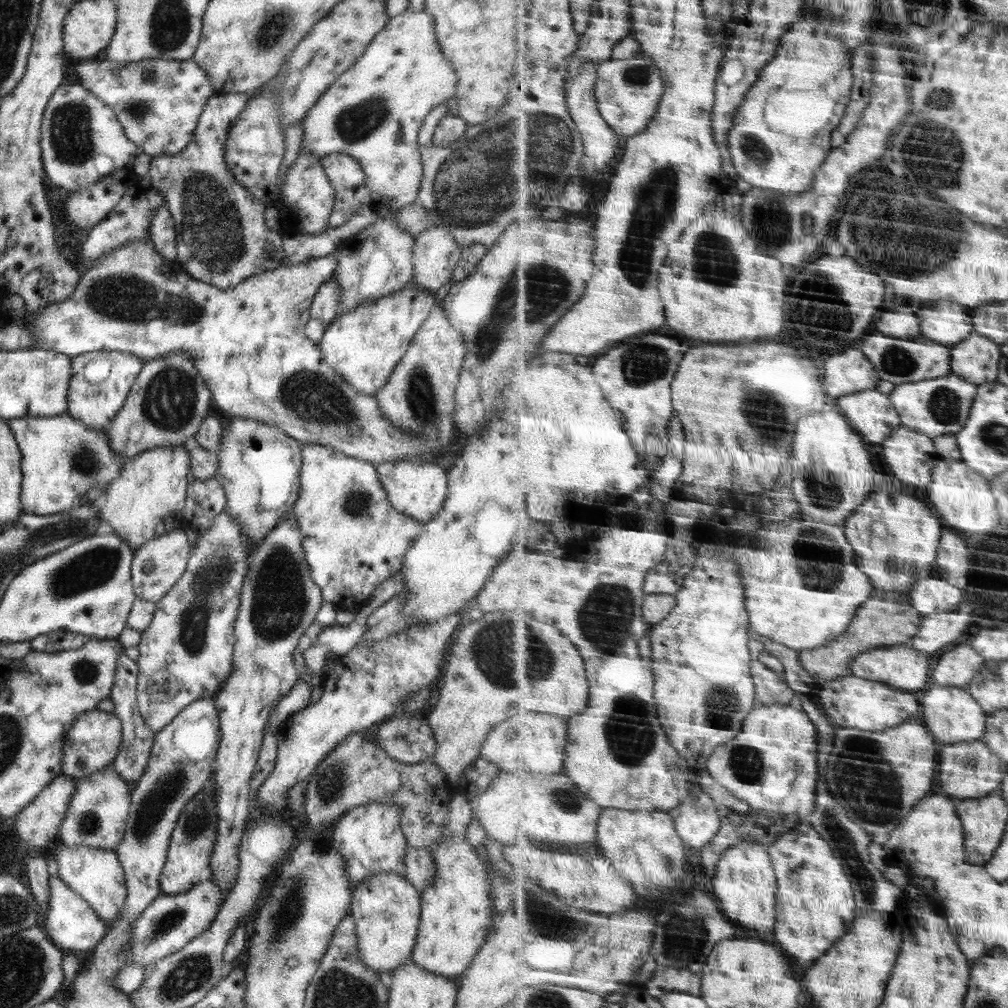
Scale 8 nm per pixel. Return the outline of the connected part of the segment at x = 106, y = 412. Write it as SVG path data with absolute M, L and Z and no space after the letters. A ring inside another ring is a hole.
M94 351L73 357L65 412L73 416L74 420L79 420L89 428L105 428L126 402L131 386L134 384L143 364L142 358L138 358L132 353L120 351ZM94 360L100 360L98 366L102 370L106 370L106 366L108 366L108 374L100 382L88 382L86 376L84 376L86 364L90 364Z

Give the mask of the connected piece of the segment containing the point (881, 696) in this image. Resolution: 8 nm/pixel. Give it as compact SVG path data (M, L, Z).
M853 674L824 684L819 694L820 698L817 698L817 701L839 728L885 731L892 726L912 720L920 712L920 702L916 694Z

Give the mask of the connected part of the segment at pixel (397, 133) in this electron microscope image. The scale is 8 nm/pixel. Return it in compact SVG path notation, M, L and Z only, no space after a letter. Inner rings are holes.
M426 10L403 12L391 18L349 70L338 76L306 113L301 122L301 148L321 159L330 153L346 153L354 157L367 176L371 202L386 210L401 209L417 201L423 177L423 164L418 149L418 133L424 117L439 104L457 93L458 78L451 62L444 56L434 26L412 26L412 18L430 22Z

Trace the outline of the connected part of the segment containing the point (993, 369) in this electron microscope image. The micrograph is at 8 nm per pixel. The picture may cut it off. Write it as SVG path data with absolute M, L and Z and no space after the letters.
M979 333L954 348L953 373L983 385L994 383L1001 374L1002 346Z

